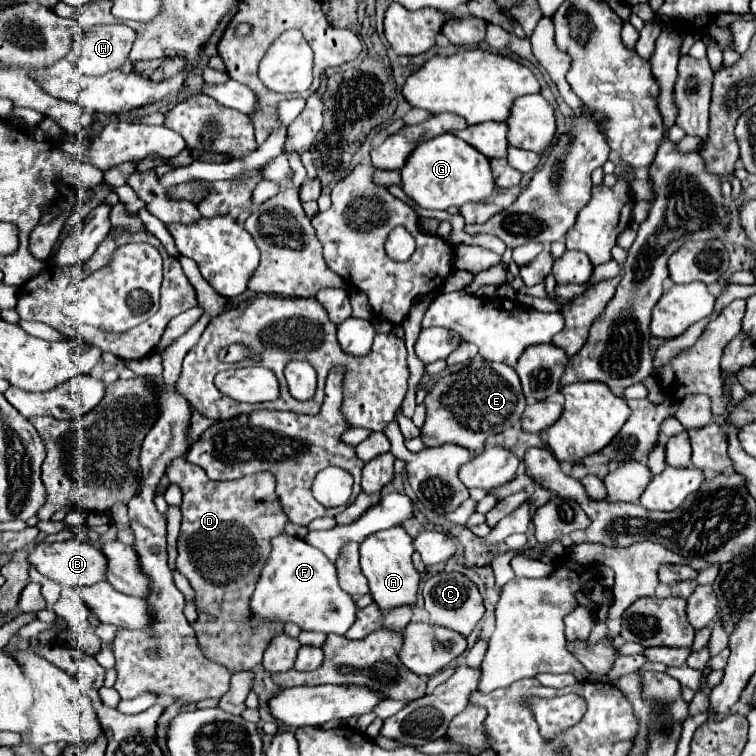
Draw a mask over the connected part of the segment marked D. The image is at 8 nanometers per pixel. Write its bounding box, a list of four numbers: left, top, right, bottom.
[166,456,288,672]

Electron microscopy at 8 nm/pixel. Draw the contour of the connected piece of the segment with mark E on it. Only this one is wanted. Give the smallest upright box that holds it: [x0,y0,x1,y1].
[420,356,526,452]

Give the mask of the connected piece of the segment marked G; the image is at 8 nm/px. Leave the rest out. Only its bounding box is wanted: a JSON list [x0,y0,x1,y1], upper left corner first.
[400,134,494,210]

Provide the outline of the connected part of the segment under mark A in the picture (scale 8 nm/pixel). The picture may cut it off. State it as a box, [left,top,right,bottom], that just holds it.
[360,526,420,610]

